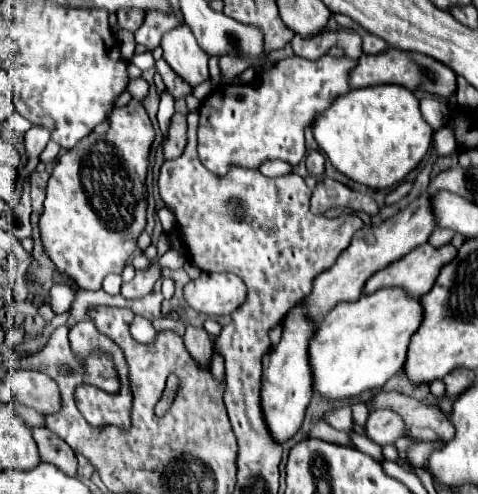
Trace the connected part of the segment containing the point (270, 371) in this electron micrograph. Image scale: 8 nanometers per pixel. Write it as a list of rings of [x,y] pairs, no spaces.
[[[289,311],[283,323],[281,341],[273,345],[263,357],[261,405],[263,405],[267,427],[277,443],[291,439],[299,431],[305,409],[313,395],[313,371],[309,367],[309,339],[313,339],[313,329],[317,329],[317,323],[309,323],[309,319],[301,319],[301,311],[297,311],[297,315]]]

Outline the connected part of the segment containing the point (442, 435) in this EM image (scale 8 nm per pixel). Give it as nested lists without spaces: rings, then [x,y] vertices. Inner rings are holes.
[[[379,391],[371,401],[369,409],[391,409],[405,417],[407,431],[405,437],[415,441],[449,441],[453,437],[453,425],[449,417],[439,413],[435,407],[425,405],[413,397],[397,391]]]

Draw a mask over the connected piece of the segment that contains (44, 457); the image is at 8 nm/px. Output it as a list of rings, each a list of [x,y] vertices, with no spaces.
[[[35,429],[33,439],[35,439],[37,447],[39,447],[41,461],[53,463],[63,473],[65,471],[77,471],[77,457],[63,439],[59,439],[57,435],[53,435],[47,429]]]

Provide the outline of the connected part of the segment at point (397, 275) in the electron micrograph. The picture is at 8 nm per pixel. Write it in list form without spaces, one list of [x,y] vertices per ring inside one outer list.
[[[429,243],[419,245],[399,261],[377,271],[377,275],[367,281],[363,293],[375,293],[381,287],[403,287],[411,295],[421,297],[435,285],[441,267],[455,255],[457,249],[451,243],[443,247],[433,247]]]

